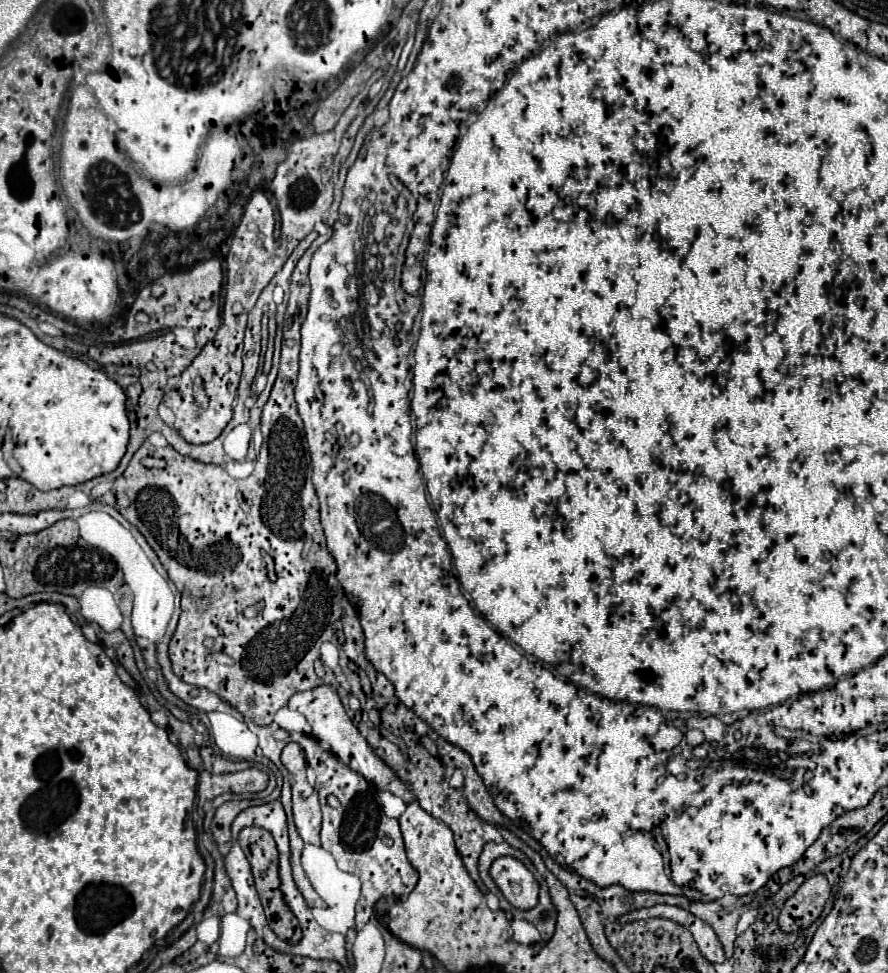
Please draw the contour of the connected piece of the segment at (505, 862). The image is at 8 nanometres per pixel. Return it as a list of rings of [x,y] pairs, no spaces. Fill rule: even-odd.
[[[512,856],[496,858],[490,866],[490,876],[514,908],[530,910],[538,904],[538,882],[520,860]]]

